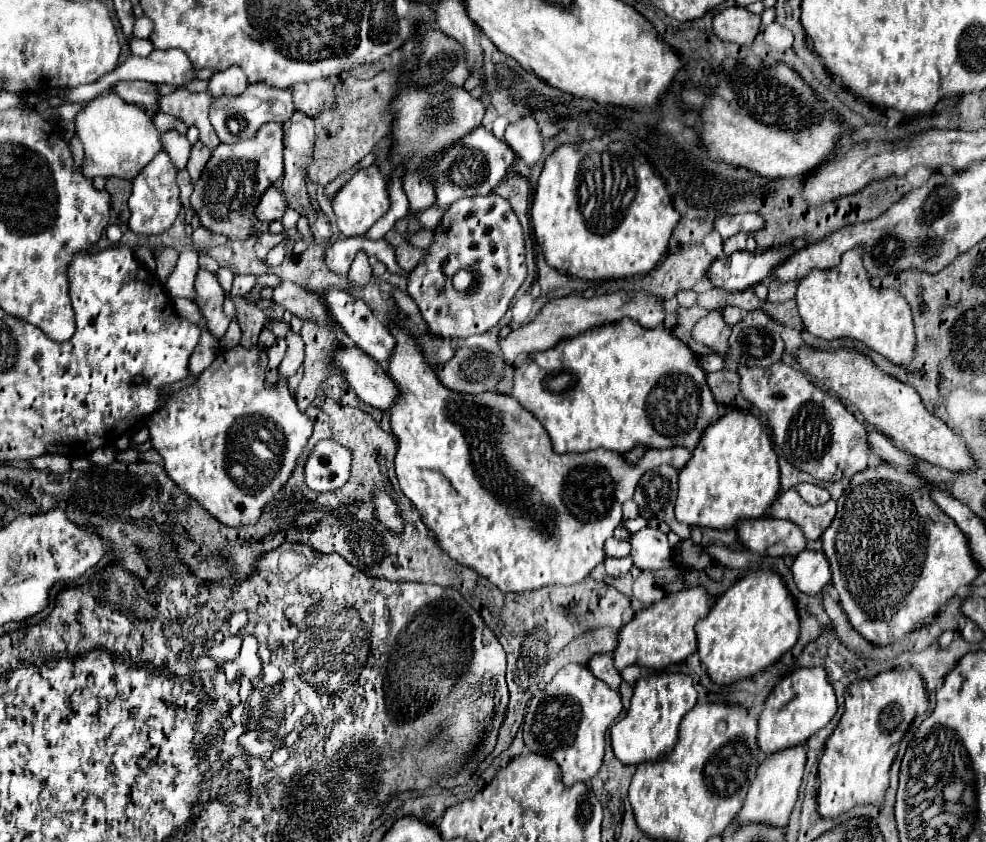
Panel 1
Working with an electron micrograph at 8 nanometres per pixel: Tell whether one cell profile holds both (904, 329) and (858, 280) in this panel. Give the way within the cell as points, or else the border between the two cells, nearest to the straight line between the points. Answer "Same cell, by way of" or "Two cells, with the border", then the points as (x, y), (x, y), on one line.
Same cell, by way of (875, 312)

